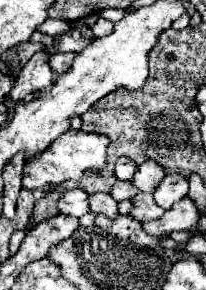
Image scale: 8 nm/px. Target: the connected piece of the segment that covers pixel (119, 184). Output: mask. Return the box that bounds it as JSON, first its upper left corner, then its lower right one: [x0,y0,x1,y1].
[110,181,136,201]

